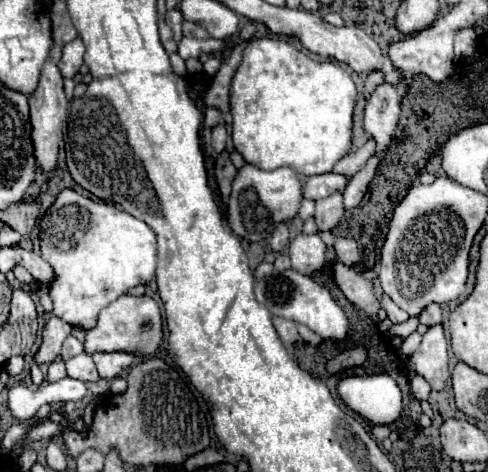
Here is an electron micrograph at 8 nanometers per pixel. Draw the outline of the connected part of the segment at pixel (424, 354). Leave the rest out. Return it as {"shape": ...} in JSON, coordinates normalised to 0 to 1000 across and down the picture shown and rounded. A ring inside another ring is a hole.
{"shape":[[[885,691],[865,712],[861,737],[840,754],[840,775],[861,792],[885,826],[910,826],[918,788],[918,725],[906,691]]]}

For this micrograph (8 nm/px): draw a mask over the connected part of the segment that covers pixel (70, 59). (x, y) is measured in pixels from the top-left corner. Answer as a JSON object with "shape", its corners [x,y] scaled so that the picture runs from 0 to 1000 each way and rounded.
{"shape":[[[164,81],[148,85],[143,93],[131,97],[127,106],[127,123],[119,131],[123,157],[131,165],[152,165],[160,157],[160,144],[168,140],[168,114],[172,114],[172,93]]]}

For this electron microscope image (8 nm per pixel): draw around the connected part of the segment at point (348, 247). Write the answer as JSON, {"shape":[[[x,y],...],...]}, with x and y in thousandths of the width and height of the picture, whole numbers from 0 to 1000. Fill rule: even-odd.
{"shape":[[[689,504],[684,530],[689,530],[693,555],[701,555],[701,559],[709,559],[709,564],[725,564],[725,559],[738,555],[734,517],[730,517],[721,504]]]}

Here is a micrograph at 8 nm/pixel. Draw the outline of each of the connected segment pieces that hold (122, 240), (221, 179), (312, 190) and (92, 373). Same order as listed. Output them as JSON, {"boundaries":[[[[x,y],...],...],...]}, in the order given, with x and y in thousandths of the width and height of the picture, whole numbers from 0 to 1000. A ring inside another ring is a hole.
{"boundaries":[[[[131,398],[98,449],[82,466],[82,525],[90,551],[111,572],[111,593],[98,602],[102,631],[111,640],[111,665],[143,691],[184,699],[201,682],[201,661],[230,644],[283,602],[303,602],[320,576],[320,496],[295,470],[270,453],[238,441],[234,432],[197,428],[143,398]]],[[[459,318],[459,322],[443,335],[443,381],[447,381],[451,407],[455,407],[459,419],[471,415],[471,398],[475,398],[480,373],[484,373],[484,356],[480,356],[480,347],[471,343],[467,322]]],[[[656,369],[656,373],[631,373],[627,390],[623,390],[623,419],[635,424],[652,424],[652,419],[668,419],[684,407],[705,407],[713,394],[713,373],[701,369]]],[[[172,746],[135,763],[135,788],[143,801],[156,801],[168,809],[197,809],[205,801],[197,788],[197,775],[189,771],[189,754]]]]}

